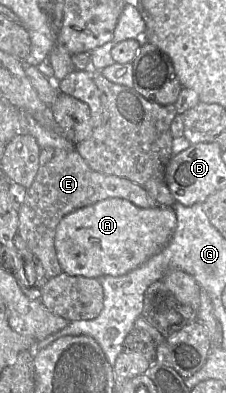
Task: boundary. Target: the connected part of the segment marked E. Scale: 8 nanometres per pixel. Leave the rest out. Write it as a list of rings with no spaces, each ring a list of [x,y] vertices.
[[[41,149],[38,172],[18,210],[18,234],[50,278],[63,272],[54,245],[56,227],[61,219],[76,209],[108,198],[125,199],[140,208],[159,206],[140,185],[126,178],[105,175],[91,169],[77,150]]]

